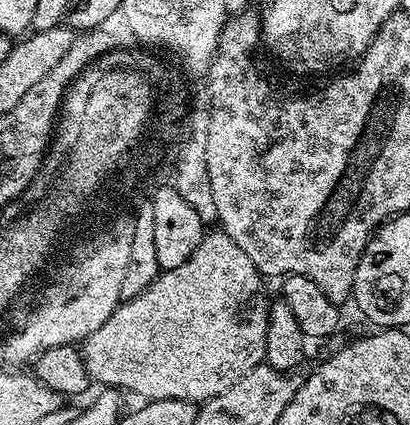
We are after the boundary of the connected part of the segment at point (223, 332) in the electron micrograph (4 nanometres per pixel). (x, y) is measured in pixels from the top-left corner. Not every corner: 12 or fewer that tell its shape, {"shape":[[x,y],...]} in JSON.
{"shape":[[222,229],[81,350],[202,405],[265,360],[264,276]]}

